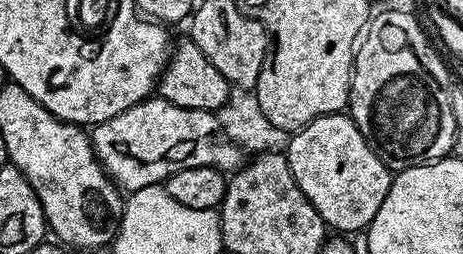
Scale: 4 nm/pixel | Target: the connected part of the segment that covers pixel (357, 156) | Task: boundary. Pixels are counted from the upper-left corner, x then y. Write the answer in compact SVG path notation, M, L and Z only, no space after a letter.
M345 112L317 117L303 129L297 130L287 141L290 142L284 146L286 162L290 164L290 170L300 191L304 191L308 203L316 207L320 219L326 226L331 230L339 229L342 232L339 234L342 235L350 235L346 233L354 233L357 229L365 230L372 223L376 211L380 211L384 195L388 195L392 171L379 159L376 151L372 151L372 147L366 142L354 120Z

